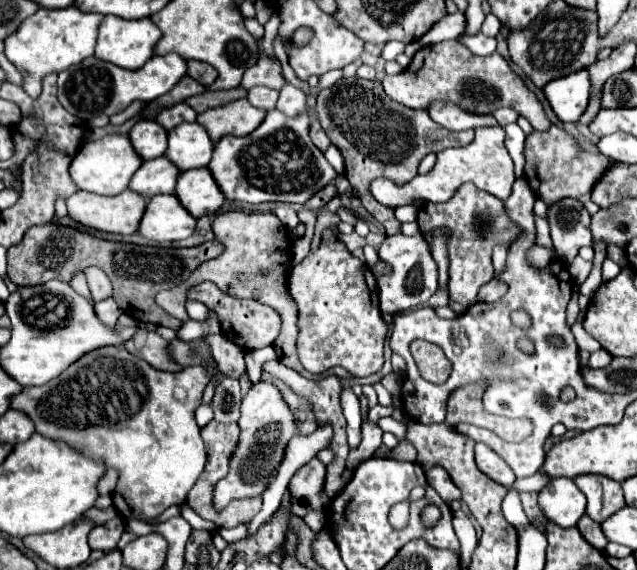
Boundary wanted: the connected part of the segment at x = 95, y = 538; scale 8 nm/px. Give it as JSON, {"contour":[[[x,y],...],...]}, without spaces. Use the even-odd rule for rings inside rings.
{"contour":[[[110,520],[102,526],[96,526],[90,532],[88,542],[90,542],[92,550],[114,550],[122,534],[124,534],[122,520]]]}

